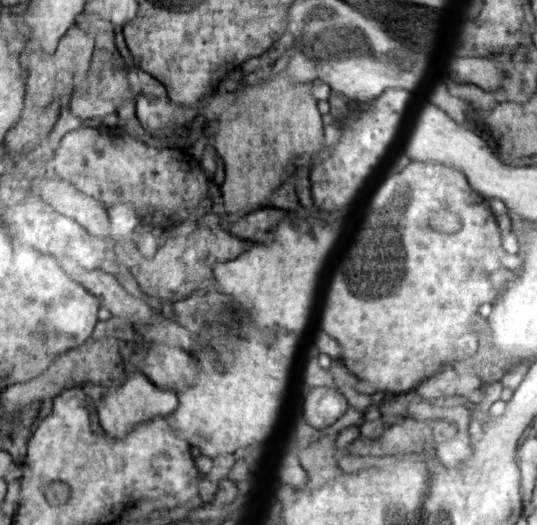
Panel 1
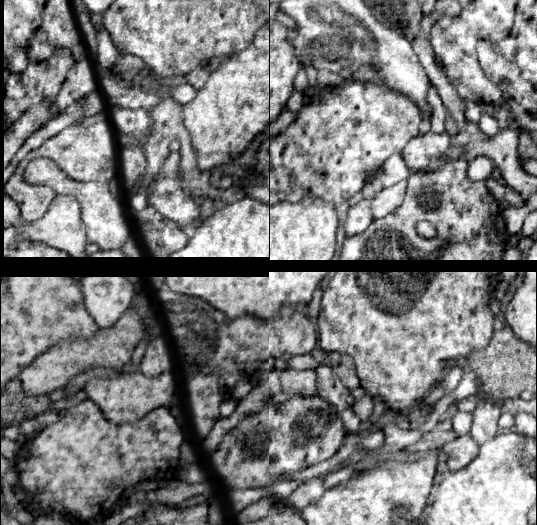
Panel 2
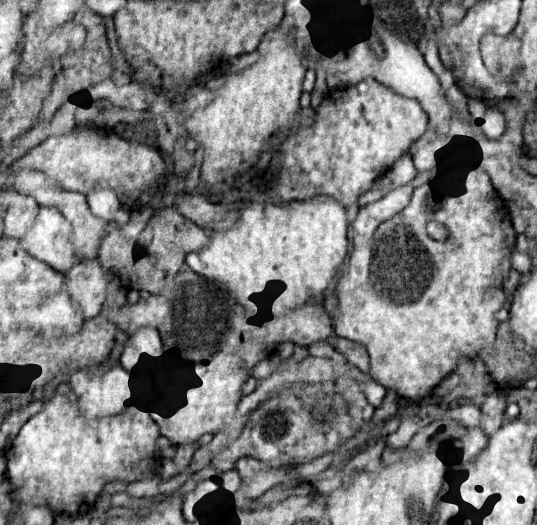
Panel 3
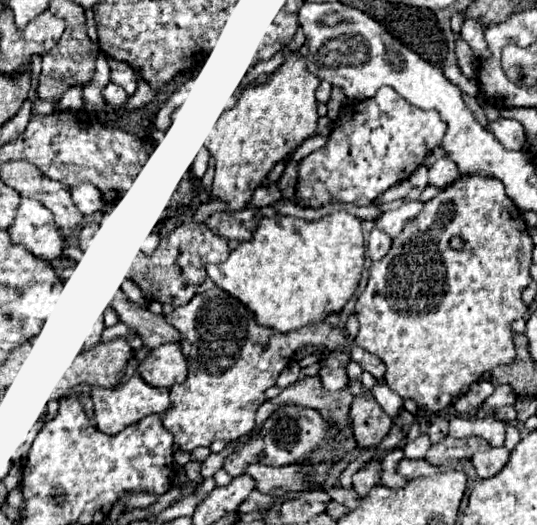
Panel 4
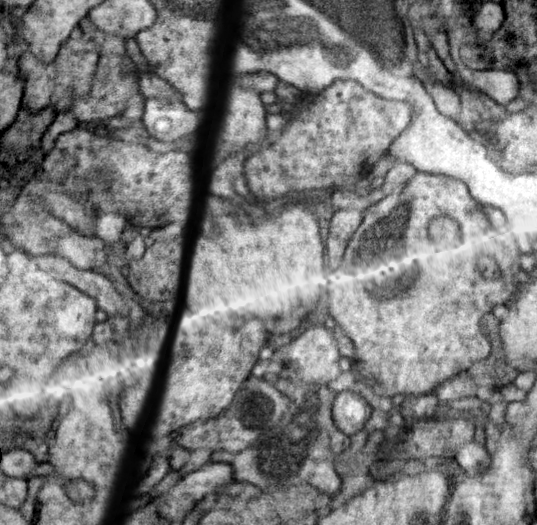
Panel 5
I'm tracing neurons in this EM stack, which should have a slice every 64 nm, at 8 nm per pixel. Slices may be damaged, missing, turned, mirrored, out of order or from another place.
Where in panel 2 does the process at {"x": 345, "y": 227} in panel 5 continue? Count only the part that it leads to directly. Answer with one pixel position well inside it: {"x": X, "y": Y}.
{"x": 387, "y": 201}

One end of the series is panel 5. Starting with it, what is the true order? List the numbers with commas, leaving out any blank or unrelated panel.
5, 1, 4, 3, 2

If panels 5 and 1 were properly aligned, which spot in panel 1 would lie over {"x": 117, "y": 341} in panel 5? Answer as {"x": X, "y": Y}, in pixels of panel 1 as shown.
{"x": 120, "y": 338}

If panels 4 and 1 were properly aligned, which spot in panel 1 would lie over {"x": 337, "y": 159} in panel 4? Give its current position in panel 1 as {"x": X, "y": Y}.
{"x": 348, "y": 159}

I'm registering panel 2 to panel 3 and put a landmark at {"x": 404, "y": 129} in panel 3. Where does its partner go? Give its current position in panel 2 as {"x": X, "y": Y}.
{"x": 397, "y": 129}

